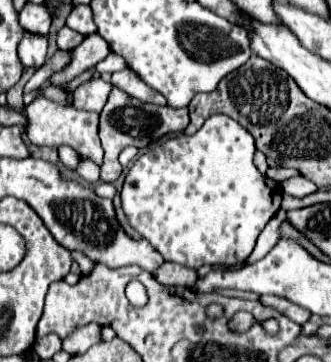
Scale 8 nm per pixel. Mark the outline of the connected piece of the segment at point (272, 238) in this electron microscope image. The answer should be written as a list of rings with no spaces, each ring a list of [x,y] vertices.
[[[280,209],[280,211],[276,213],[276,217],[270,219],[270,223],[268,223],[266,229],[260,233],[260,237],[258,237],[258,241],[256,241],[256,247],[254,247],[254,251],[250,253],[250,257],[244,261],[244,265],[250,265],[250,263],[262,259],[262,257],[278,243],[278,227],[280,227],[280,223],[284,221],[284,213],[286,213],[286,211]]]

